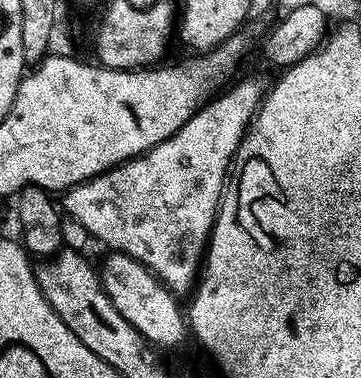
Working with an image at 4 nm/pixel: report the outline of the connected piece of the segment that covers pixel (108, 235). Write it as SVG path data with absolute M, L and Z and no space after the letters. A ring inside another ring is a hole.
M246 78L228 89L223 89L197 110L171 138L156 144L147 154L131 158L121 166L113 166L79 186L71 186L65 191L63 198L66 199L60 202L61 209L82 224L94 242L103 242L111 251L140 260L140 264L147 266L175 296L189 295L196 285L238 145L257 114L268 86L258 78Z

